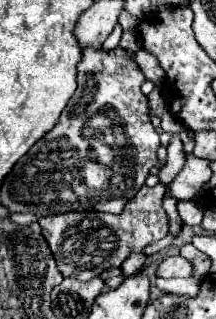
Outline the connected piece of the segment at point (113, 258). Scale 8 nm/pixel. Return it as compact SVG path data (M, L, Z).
M164 184L142 186L138 194L126 202L122 214L102 214L96 210L66 212L40 218L42 236L46 238L62 276L74 276L82 282L96 278L102 270L118 268L130 254L140 254L152 242L162 240L170 232L168 214L162 208Z

